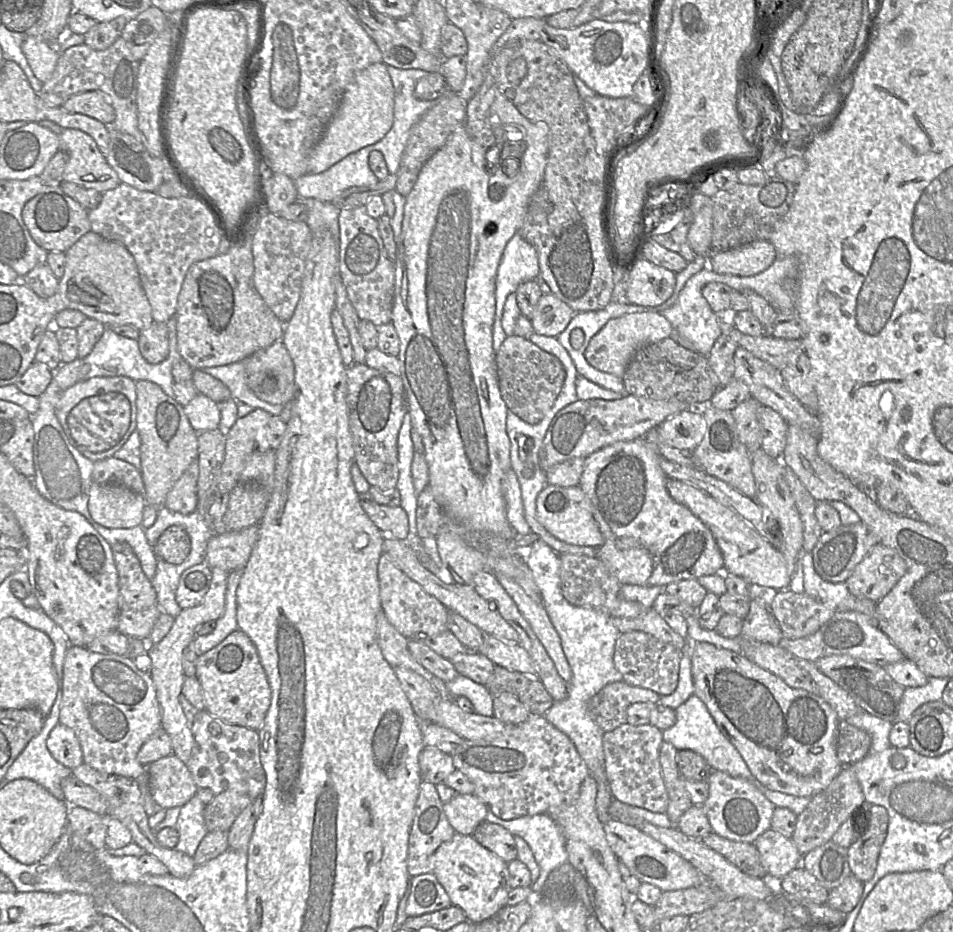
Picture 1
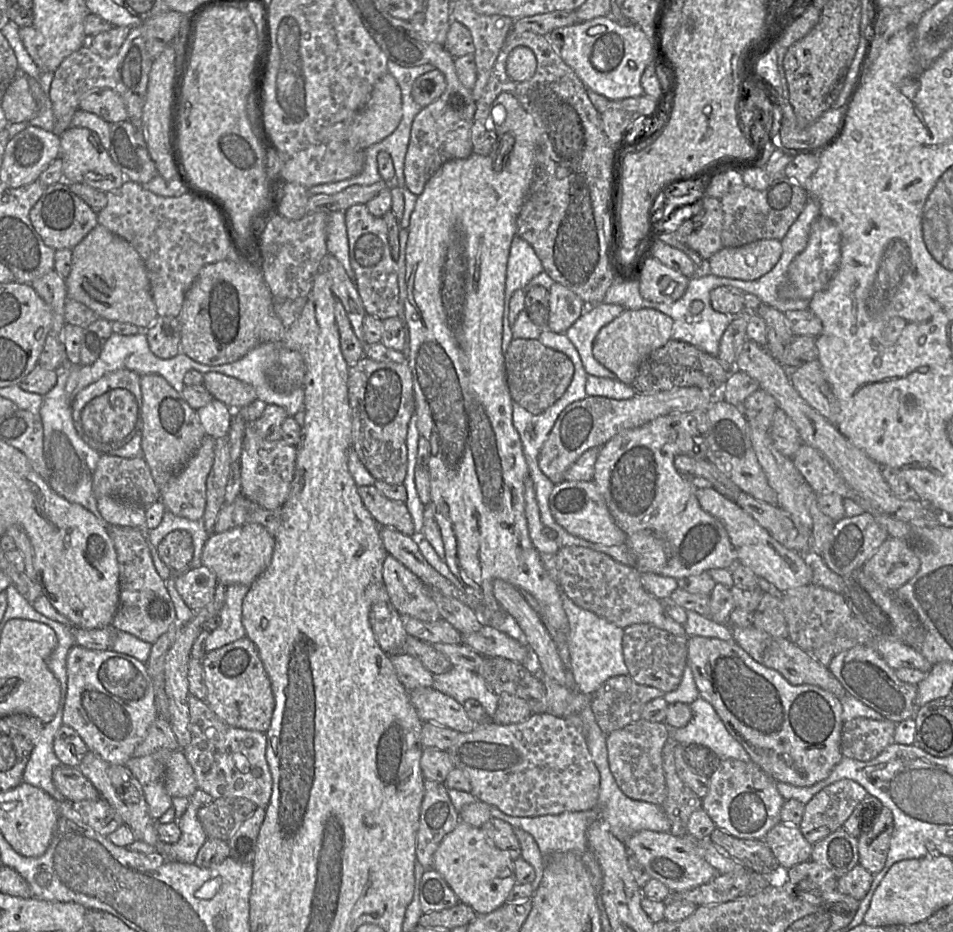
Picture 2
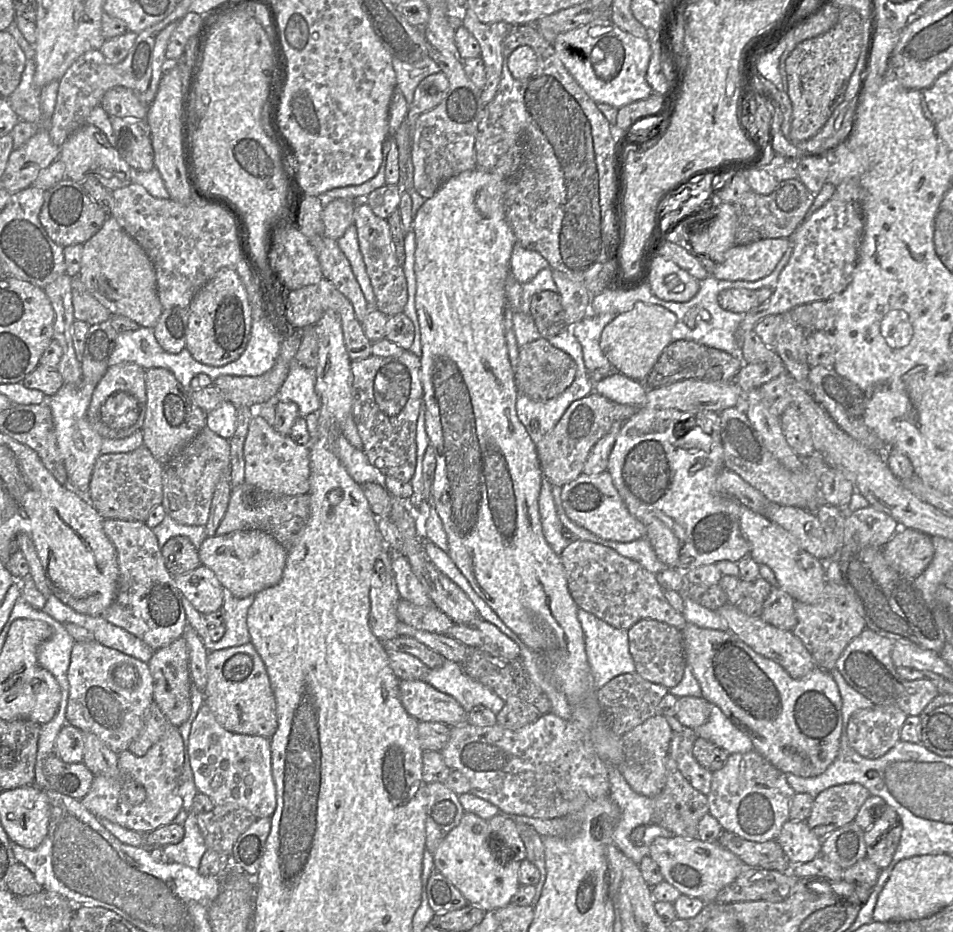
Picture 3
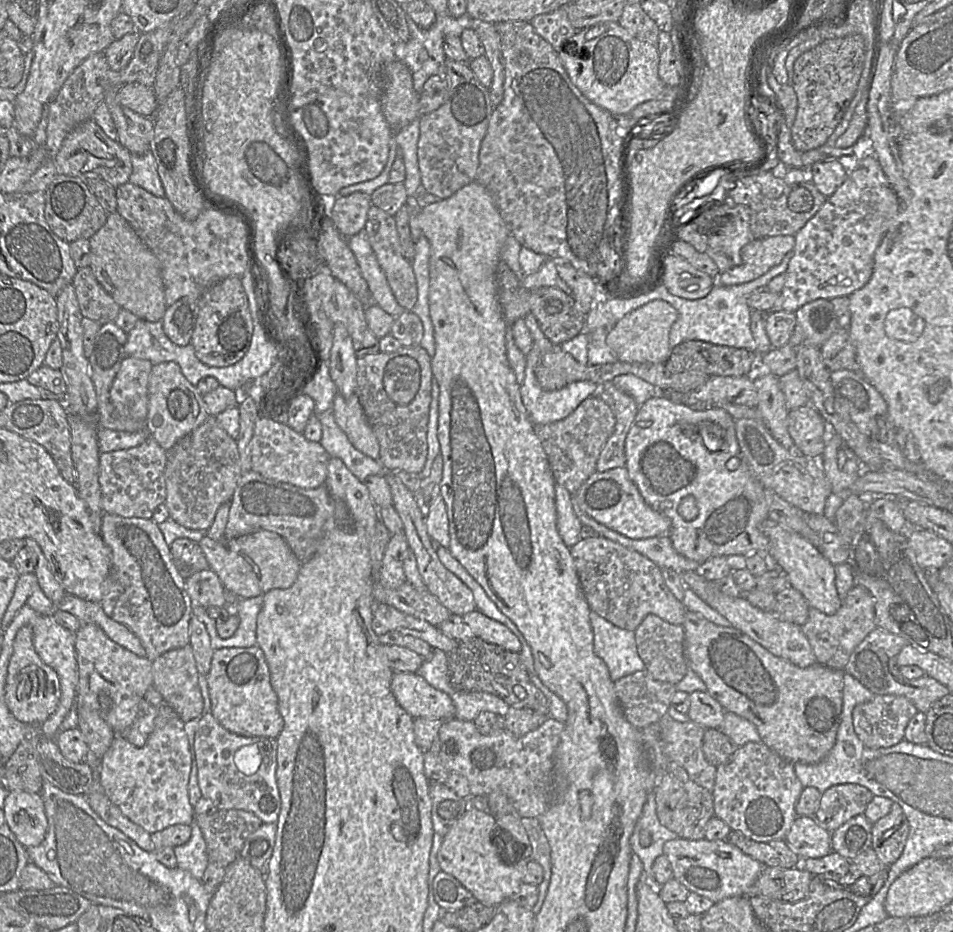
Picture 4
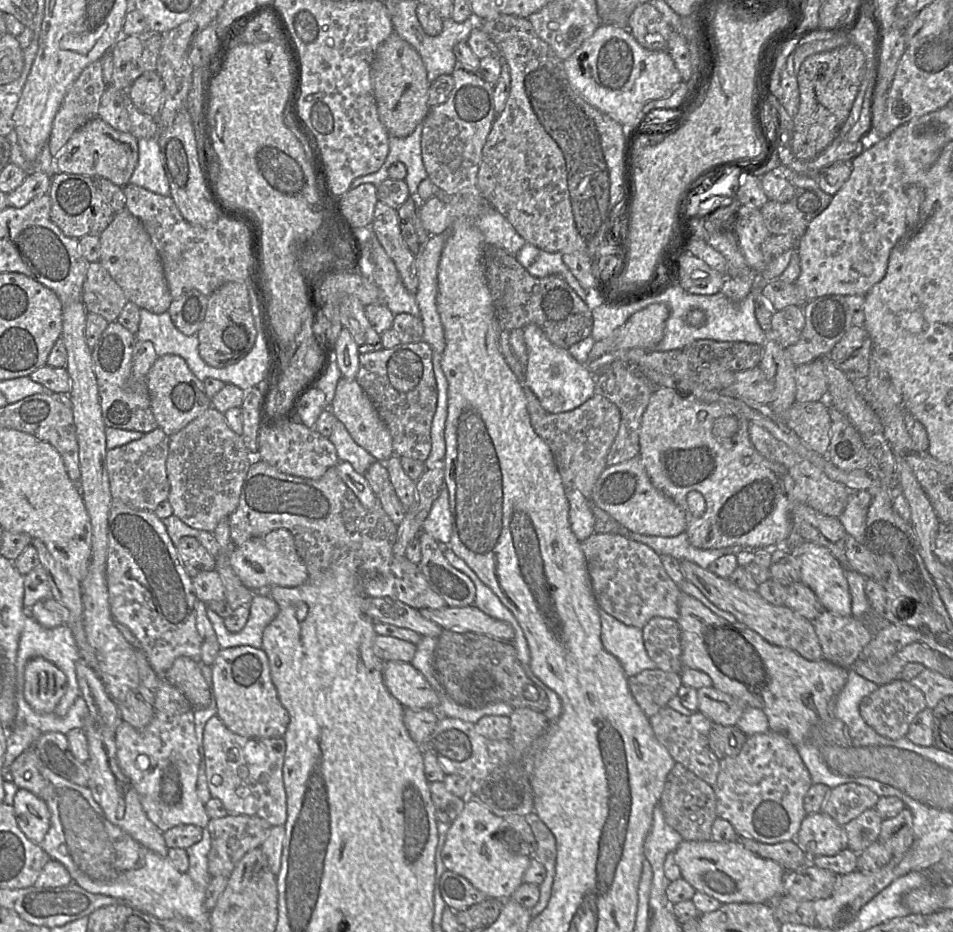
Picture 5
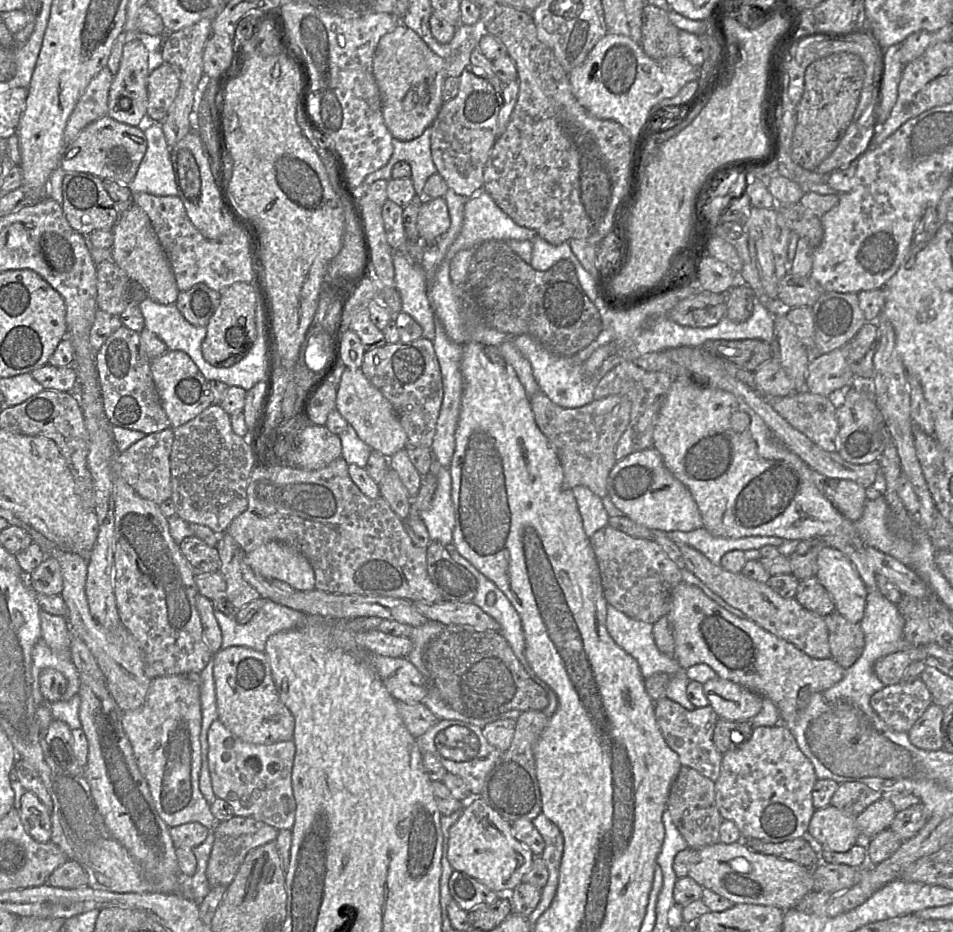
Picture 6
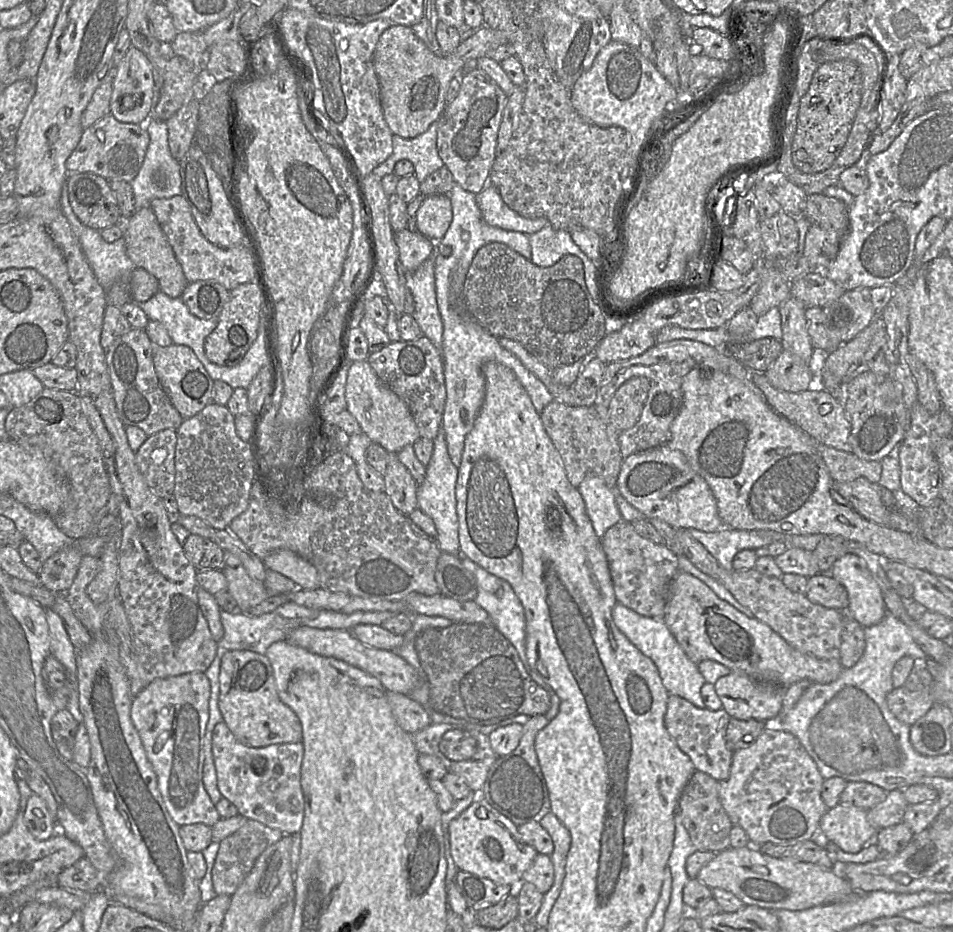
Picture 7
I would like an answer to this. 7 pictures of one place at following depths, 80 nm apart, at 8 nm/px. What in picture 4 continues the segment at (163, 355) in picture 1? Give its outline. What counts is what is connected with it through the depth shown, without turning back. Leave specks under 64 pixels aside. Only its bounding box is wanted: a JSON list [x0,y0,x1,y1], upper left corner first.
[161,297,198,345]

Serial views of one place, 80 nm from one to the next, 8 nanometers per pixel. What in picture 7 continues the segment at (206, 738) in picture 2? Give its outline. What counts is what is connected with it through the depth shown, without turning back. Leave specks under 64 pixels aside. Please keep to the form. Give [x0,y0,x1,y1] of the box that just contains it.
[212,722,305,835]

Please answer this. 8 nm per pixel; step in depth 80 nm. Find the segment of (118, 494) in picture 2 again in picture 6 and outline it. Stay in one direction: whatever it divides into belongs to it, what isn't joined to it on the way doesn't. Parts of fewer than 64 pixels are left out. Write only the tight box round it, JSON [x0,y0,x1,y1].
[117,428,174,505]

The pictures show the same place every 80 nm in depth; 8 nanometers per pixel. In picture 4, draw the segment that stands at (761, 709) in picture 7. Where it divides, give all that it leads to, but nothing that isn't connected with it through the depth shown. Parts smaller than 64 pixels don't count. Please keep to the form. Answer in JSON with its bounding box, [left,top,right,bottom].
[686,691,725,729]

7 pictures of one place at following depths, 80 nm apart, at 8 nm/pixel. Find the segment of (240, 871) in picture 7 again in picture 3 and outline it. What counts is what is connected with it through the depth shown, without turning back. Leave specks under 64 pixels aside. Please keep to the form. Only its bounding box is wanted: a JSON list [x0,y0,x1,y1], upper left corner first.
[196,805,257,855]

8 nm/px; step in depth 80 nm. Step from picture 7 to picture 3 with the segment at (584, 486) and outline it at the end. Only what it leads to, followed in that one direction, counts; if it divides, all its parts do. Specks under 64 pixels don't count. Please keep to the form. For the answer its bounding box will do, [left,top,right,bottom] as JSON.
[538,481,571,555]

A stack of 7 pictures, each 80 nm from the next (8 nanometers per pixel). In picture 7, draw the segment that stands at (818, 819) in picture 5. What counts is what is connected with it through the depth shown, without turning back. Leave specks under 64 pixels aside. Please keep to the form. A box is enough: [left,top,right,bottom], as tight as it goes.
[818,804,877,853]

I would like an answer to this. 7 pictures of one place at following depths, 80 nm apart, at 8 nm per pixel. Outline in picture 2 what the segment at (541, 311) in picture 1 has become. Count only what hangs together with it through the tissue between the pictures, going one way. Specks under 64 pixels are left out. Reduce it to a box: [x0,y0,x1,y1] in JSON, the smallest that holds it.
[547,282,584,334]

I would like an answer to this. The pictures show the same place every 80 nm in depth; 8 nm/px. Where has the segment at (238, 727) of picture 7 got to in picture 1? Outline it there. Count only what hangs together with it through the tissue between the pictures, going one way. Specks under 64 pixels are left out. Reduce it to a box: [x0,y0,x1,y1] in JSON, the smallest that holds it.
[196,630,271,731]

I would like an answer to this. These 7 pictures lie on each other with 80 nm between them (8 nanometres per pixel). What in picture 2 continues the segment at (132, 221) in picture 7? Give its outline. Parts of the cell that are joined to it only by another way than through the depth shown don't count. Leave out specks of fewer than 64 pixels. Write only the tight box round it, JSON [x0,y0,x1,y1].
[65,226,158,331]

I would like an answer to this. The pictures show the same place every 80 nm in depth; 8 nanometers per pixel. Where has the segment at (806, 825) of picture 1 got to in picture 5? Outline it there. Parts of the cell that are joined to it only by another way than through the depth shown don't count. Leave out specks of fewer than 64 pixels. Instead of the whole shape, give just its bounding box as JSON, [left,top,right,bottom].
[821,783,879,826]

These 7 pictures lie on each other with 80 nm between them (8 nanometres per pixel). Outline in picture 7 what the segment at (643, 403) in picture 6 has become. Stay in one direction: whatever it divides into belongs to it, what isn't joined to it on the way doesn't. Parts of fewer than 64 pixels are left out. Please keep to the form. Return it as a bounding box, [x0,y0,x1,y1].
[594,360,696,458]

